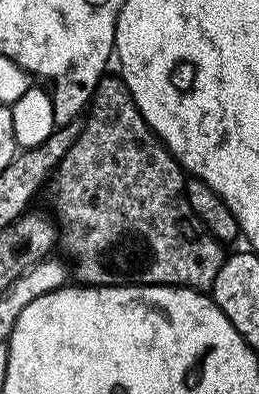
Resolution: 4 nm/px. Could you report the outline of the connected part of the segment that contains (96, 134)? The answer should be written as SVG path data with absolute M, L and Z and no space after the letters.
M128 94L105 95L101 100L99 99L96 100L96 103L98 102L97 108L89 115L89 124L87 121L82 126L81 134L74 141L73 147L55 168L55 177L57 175L57 215L55 214L55 219L60 224L59 243L60 246L65 246L66 253L64 252L64 254L75 264L76 278L78 275L81 278L80 282L85 285L117 285L124 280L129 285L138 283L141 285L184 285L194 289L212 288L215 273L219 273L219 269L226 261L226 252L205 251L200 255L197 251L173 251L173 247L181 247L188 241L189 219L191 223L194 218L187 194L187 178L185 179L184 173L181 172L182 164L166 150L161 140L145 126L144 119L140 117L125 119L125 115L134 114L135 111L134 104Z

